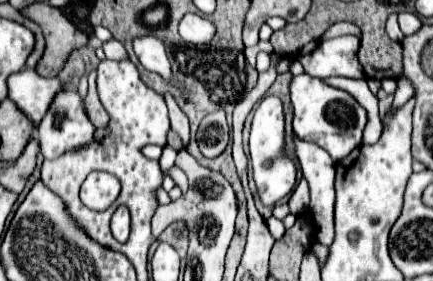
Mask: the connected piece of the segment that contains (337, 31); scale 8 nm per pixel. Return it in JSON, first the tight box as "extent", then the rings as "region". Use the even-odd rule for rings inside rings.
{"extent":[324,23,362,39],"region":[[[336,23],[336,25],[332,25],[332,27],[326,31],[324,39],[328,39],[328,37],[338,37],[338,35],[356,35],[358,39],[362,37],[362,35],[360,35],[360,29],[358,29],[356,25],[350,25],[350,23]]]}

